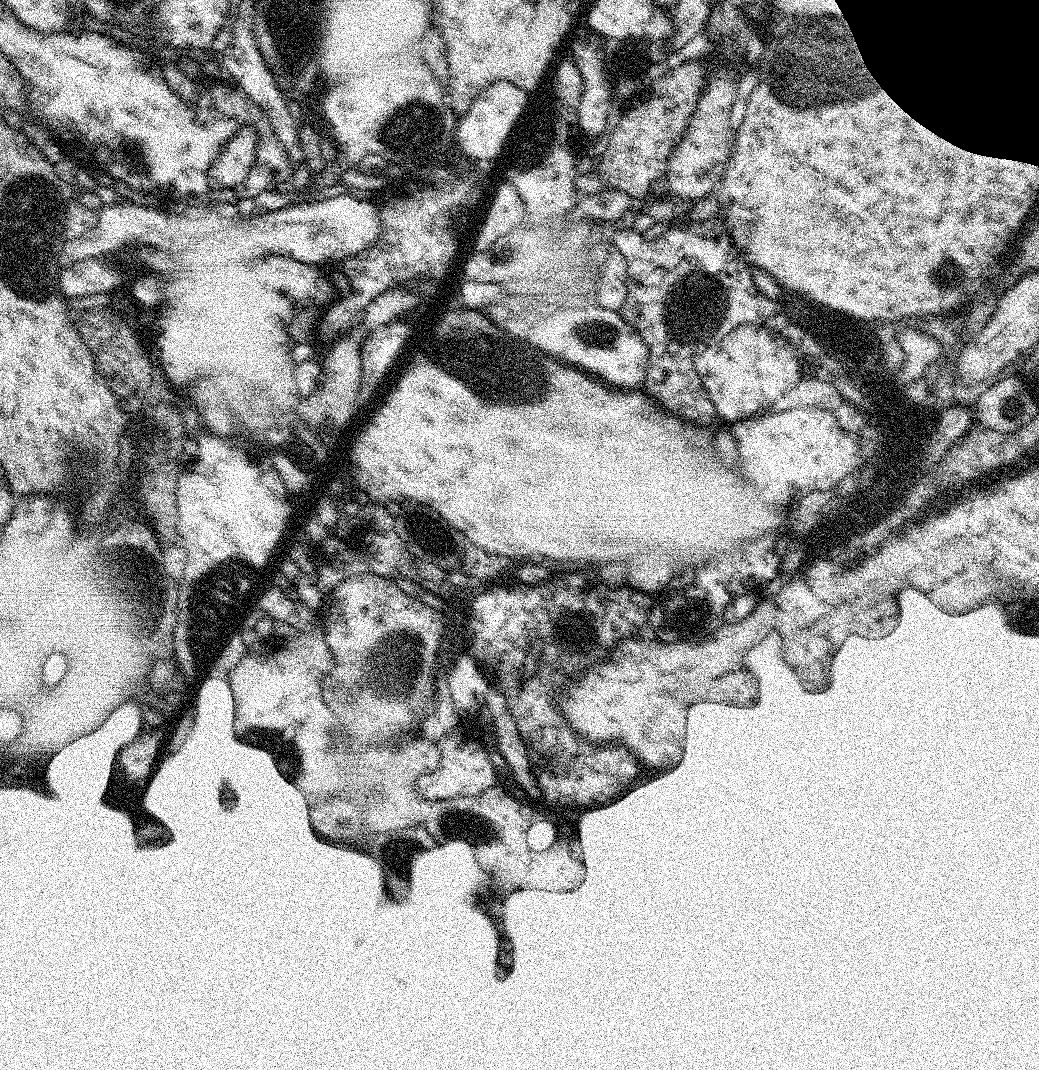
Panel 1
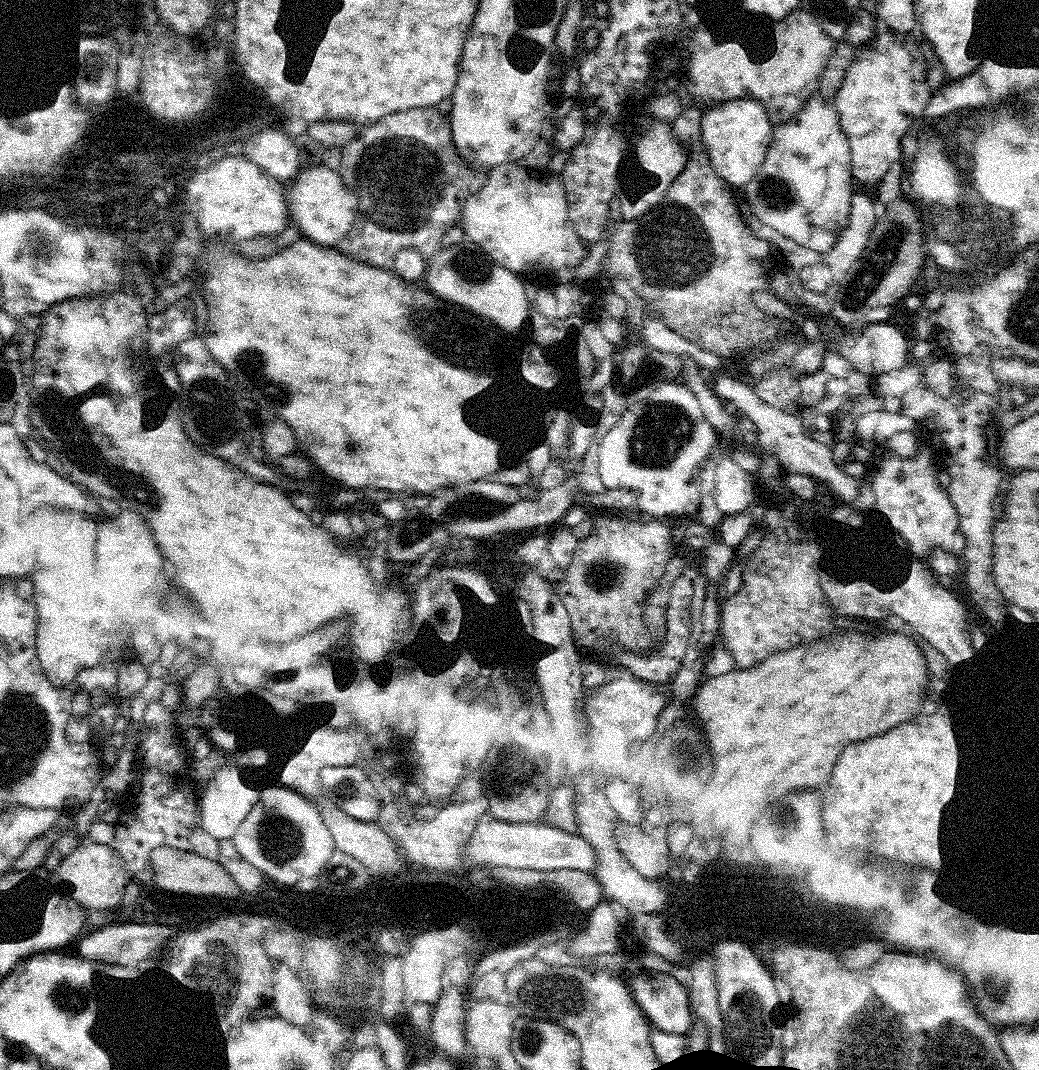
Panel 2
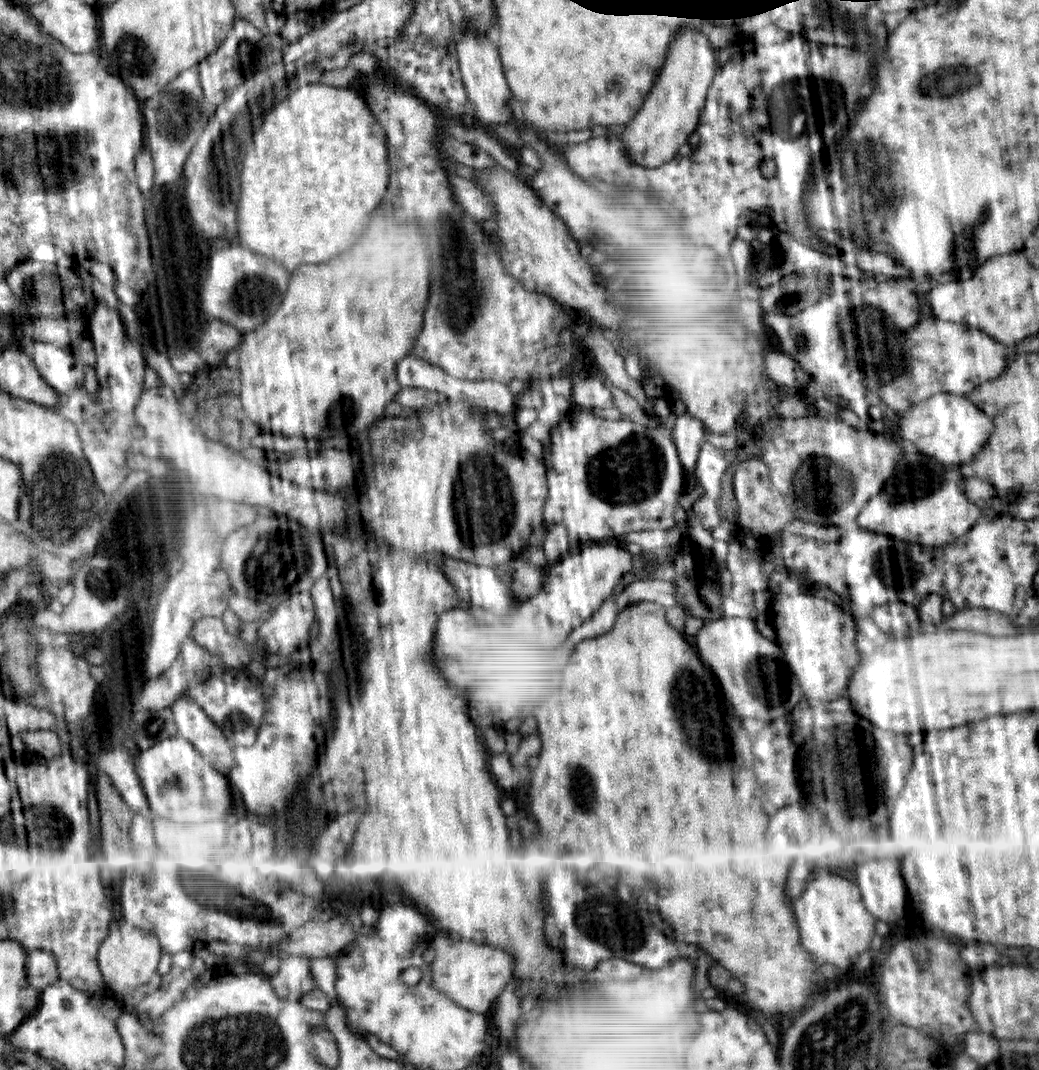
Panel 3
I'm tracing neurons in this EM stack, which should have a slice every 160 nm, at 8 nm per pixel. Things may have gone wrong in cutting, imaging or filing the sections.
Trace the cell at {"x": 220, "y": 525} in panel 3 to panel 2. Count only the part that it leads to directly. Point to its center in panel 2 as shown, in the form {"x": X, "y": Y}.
{"x": 561, "y": 813}

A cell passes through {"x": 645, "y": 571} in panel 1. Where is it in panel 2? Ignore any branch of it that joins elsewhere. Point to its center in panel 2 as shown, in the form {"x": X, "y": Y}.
{"x": 277, "y": 442}

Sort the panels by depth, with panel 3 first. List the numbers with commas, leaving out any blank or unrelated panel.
3, 2, 1

